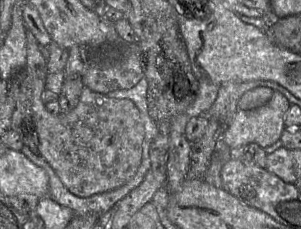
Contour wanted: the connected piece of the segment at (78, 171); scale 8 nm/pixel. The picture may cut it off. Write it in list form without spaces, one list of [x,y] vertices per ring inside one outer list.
[[[27,29],[26,71],[32,79],[32,111],[41,156],[55,170],[66,188],[79,197],[91,197],[97,194],[115,191],[129,183],[138,172],[143,161],[143,149],[146,141],[146,128],[142,113],[129,99],[115,99],[105,94],[83,87],[78,105],[69,113],[53,115],[46,108],[43,93],[46,90],[47,61],[40,51],[40,44]]]

